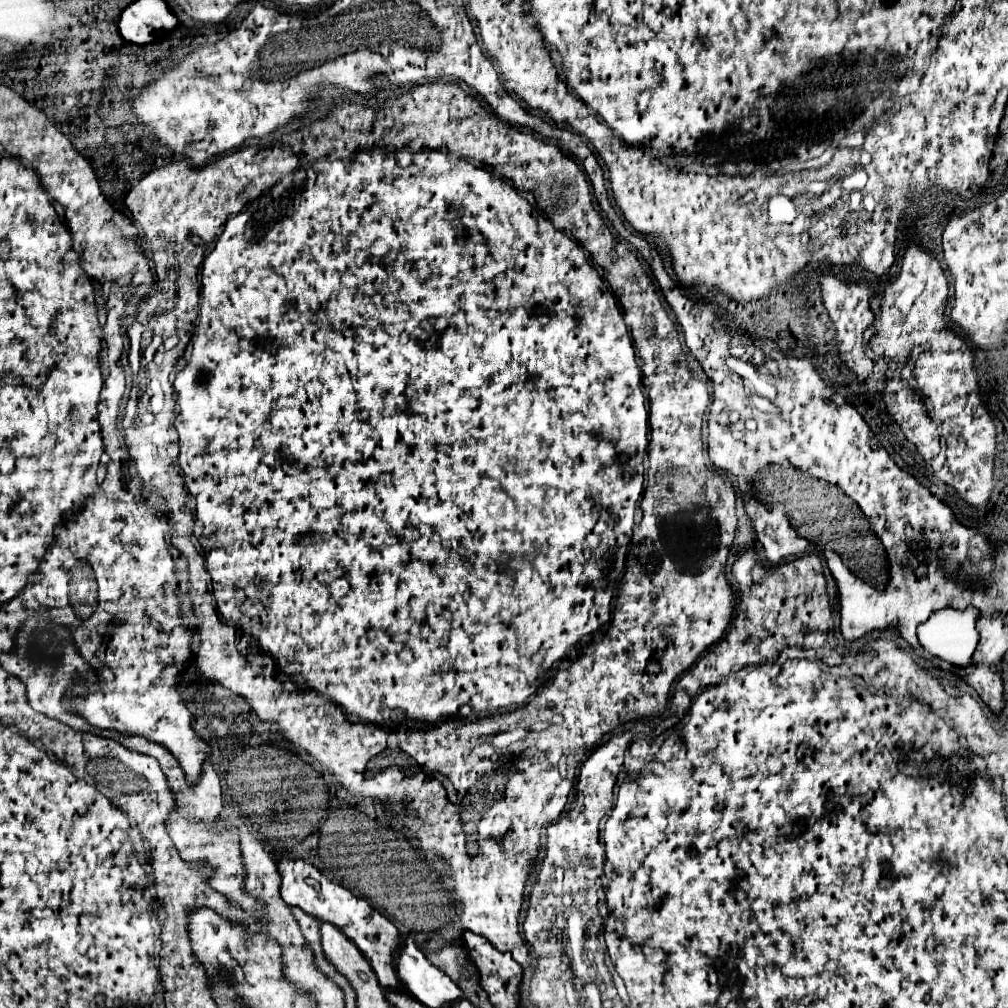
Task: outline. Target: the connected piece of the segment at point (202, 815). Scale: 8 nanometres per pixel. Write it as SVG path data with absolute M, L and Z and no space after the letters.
M105 729L105 737L121 741L121 745L125 745L127 749L151 755L161 763L161 769L167 775L171 791L175 793L175 799L177 799L177 809L167 819L167 831L169 831L173 845L177 847L179 855L181 855L181 859L185 859L185 861L199 861L199 859L207 861L209 865L219 869L219 873L215 873L211 877L211 887L215 887L217 891L223 891L229 899L235 899L235 903L243 903L243 907L255 907L255 899L247 899L247 895L243 895L243 881L241 881L243 879L243 863L241 863L241 855L239 855L239 839L235 839L235 835L227 835L227 831L219 831L219 833L211 831L211 823L215 823L215 819L223 807L219 777L217 777L211 761L207 759L203 763L199 783L191 785L191 783L187 783L185 773L179 767L177 759L165 747L151 743L143 737L129 737L123 733L115 733L111 729Z

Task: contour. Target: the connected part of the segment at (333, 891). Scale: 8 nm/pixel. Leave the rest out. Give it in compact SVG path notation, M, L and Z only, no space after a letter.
M277 853L275 861L281 875L281 899L287 905L297 905L309 915L339 927L369 961L381 987L399 987L399 983L395 983L395 971L391 971L391 947L395 945L395 935L399 933L397 927L377 909L373 909L365 899L355 897L341 883L327 879L323 871L311 865L311 861L301 857L289 857L287 853Z

